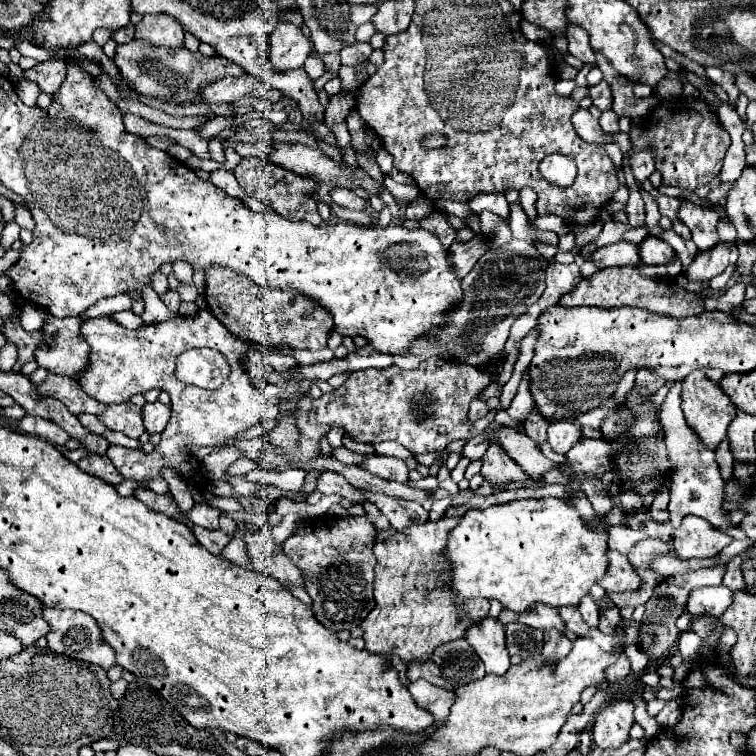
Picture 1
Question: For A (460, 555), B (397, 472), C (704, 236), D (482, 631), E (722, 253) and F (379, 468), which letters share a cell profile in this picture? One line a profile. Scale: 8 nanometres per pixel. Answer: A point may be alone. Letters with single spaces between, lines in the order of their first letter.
A
B F
C
D
E

